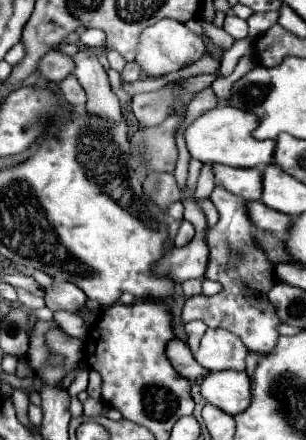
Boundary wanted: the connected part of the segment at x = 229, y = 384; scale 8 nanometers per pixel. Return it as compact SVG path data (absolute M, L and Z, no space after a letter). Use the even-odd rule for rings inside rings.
M207 372L199 384L201 396L227 414L239 414L251 402L251 386L245 372Z

